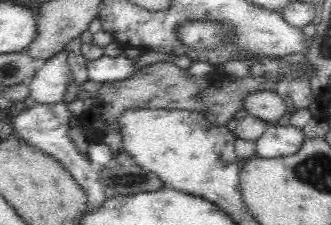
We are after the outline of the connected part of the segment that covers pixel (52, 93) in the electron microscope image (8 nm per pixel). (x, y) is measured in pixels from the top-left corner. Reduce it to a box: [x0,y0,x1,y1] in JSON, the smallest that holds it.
[28,47,71,104]

